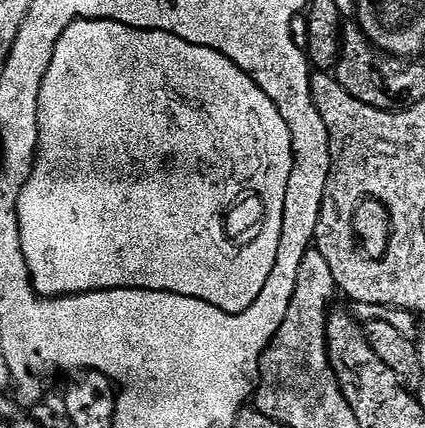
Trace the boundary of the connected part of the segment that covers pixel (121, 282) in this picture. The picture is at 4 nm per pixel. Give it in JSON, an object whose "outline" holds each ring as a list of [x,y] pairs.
{"outline":[[[81,19],[73,22],[60,37],[59,44],[55,48],[55,55],[52,56],[51,65],[41,85],[37,109],[37,161],[33,164],[33,174],[27,180],[18,204],[18,224],[25,236],[25,252],[28,254],[30,267],[33,267],[37,286],[47,294],[87,289],[154,290],[179,296],[196,295],[196,297],[208,298],[210,302],[216,302],[219,306],[224,306],[226,310],[240,310],[241,307],[248,306],[249,302],[253,301],[269,269],[275,268],[275,256],[279,256],[279,240],[283,232],[283,204],[286,202],[287,183],[290,180],[293,164],[293,137],[290,134],[290,128],[287,127],[287,122],[283,116],[280,116],[275,104],[271,103],[271,98],[229,57],[206,46],[191,44],[190,41],[183,40],[173,33],[165,33],[162,30],[135,29],[113,19]]]}

